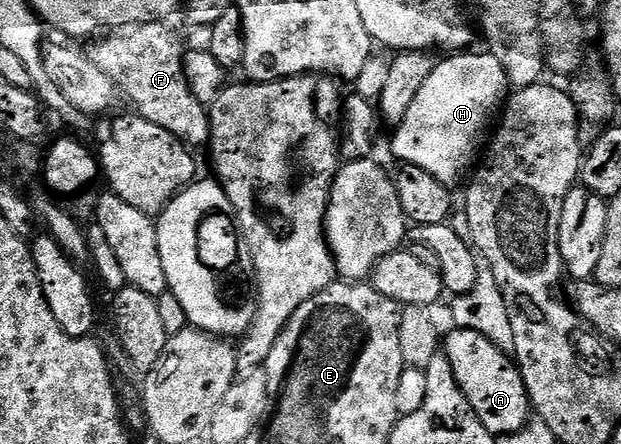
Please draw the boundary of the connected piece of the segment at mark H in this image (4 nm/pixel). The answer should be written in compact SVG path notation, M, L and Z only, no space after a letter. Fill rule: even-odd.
M473 53L450 54L448 57L442 58L445 59L442 63L440 60L434 66L431 77L427 77L423 89L419 89L415 102L411 104L411 109L407 109L407 117L403 117L401 126L392 132L393 151L398 155L401 163L419 165L419 169L427 169L427 173L431 173L431 177L435 177L446 185L454 185L453 183L459 182L461 178L463 178L462 180L466 178L467 172L474 166L473 158L476 157L477 150L479 150L478 155L482 150L483 140L490 130L489 122L492 119L494 122L498 118L511 91L507 73L503 73L503 65L499 65L499 61L495 61L493 55L488 53L469 54Z

